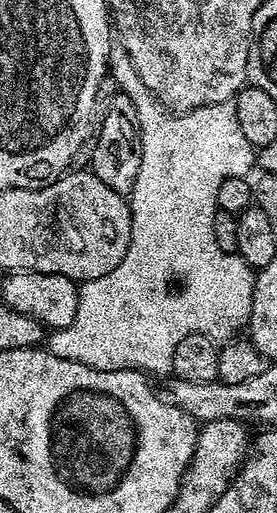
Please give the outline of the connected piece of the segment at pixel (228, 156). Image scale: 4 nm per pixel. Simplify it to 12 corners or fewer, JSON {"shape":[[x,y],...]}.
{"shape":[[123,47],[137,109],[129,249],[45,347],[171,371],[248,322],[255,271],[213,233],[257,151],[234,102],[174,115]]}

